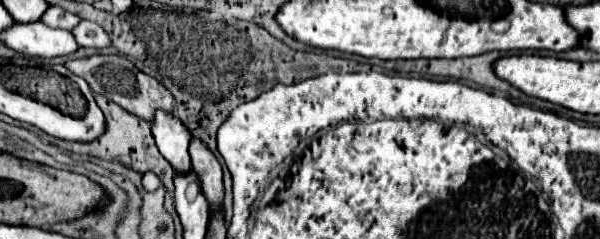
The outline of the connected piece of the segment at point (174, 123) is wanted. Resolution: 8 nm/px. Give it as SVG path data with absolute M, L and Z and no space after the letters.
M157 112L153 122L153 136L155 136L159 152L173 166L175 172L181 172L181 174L191 172L187 148L193 136L175 114Z

